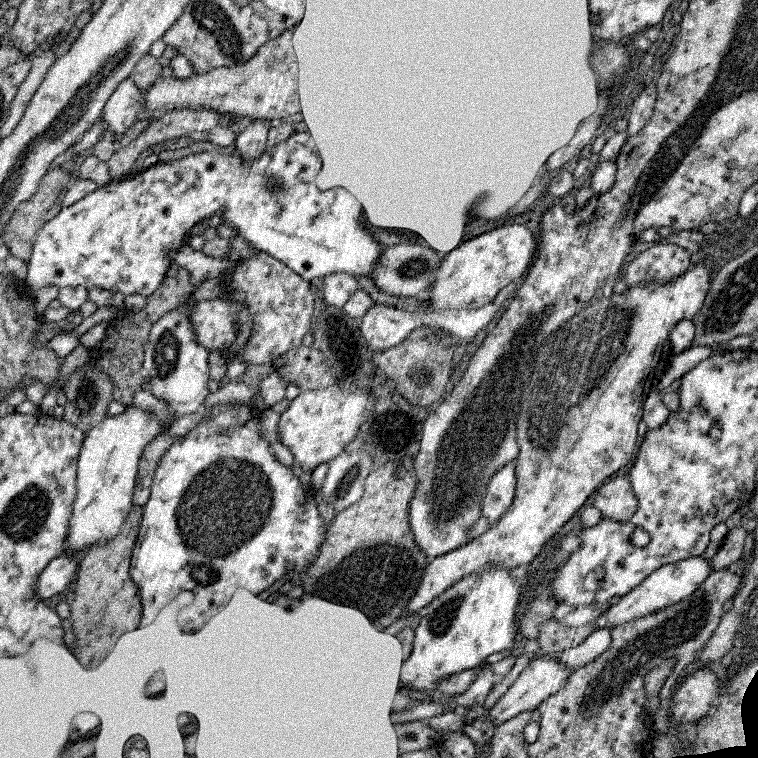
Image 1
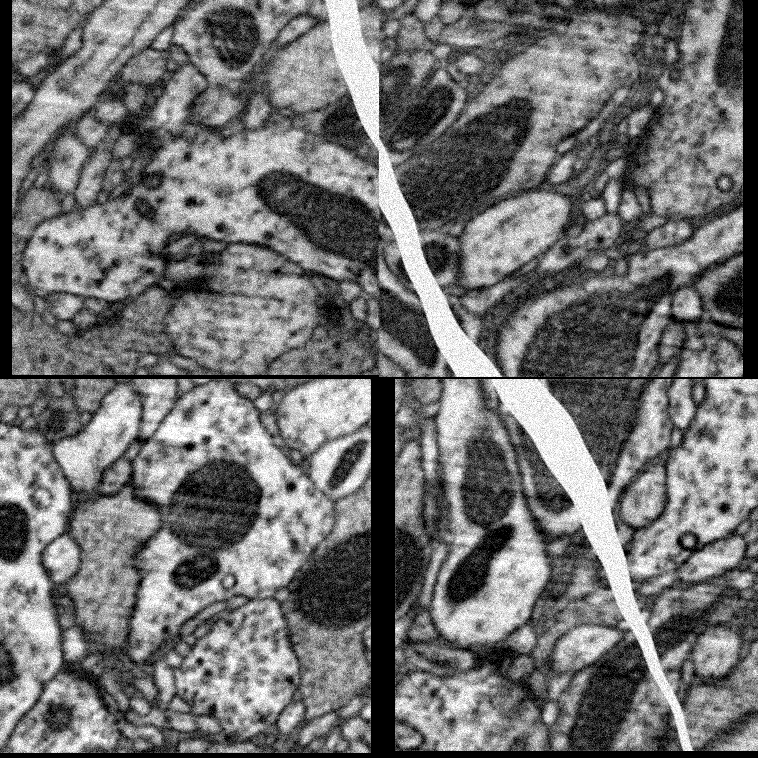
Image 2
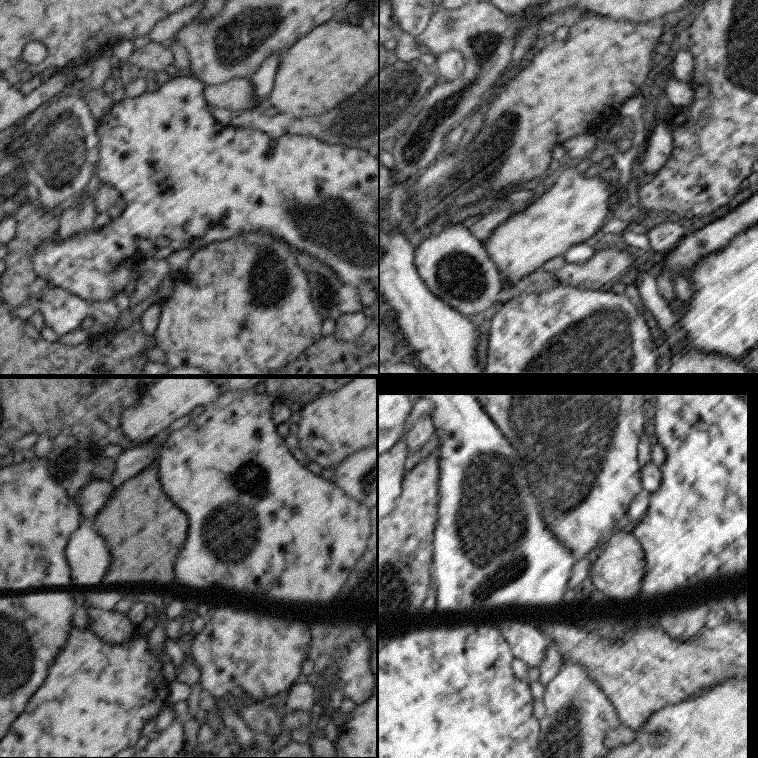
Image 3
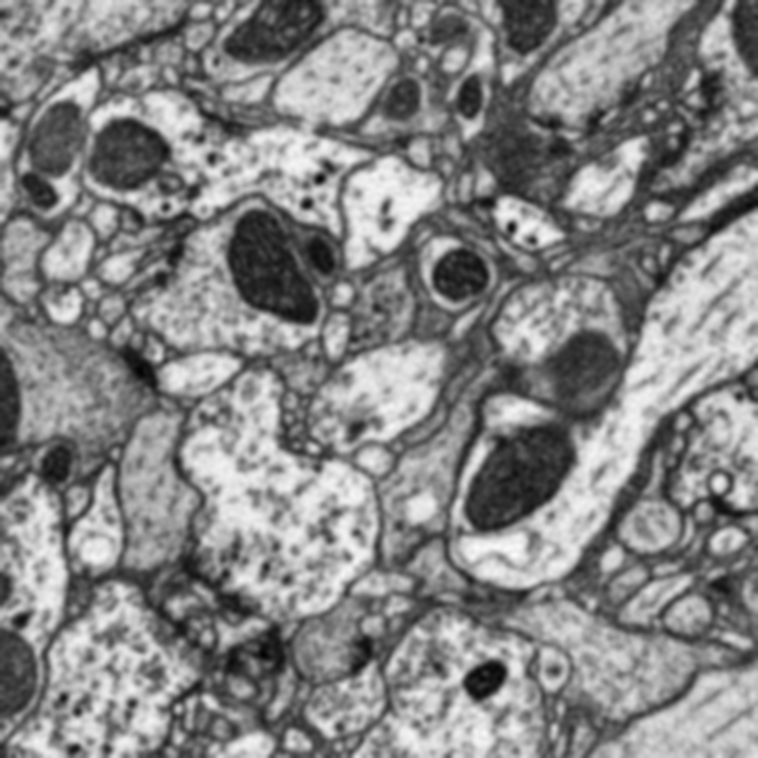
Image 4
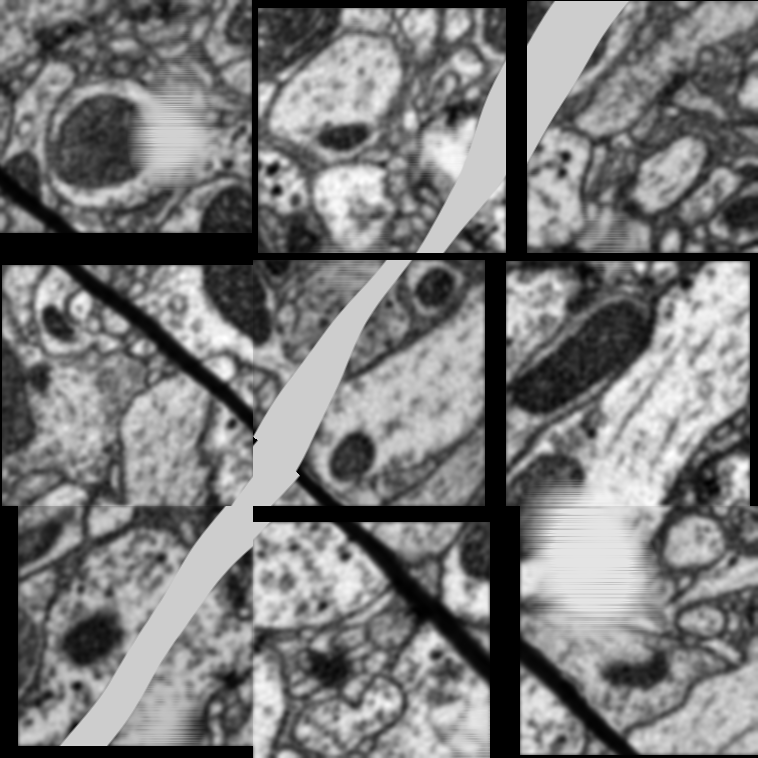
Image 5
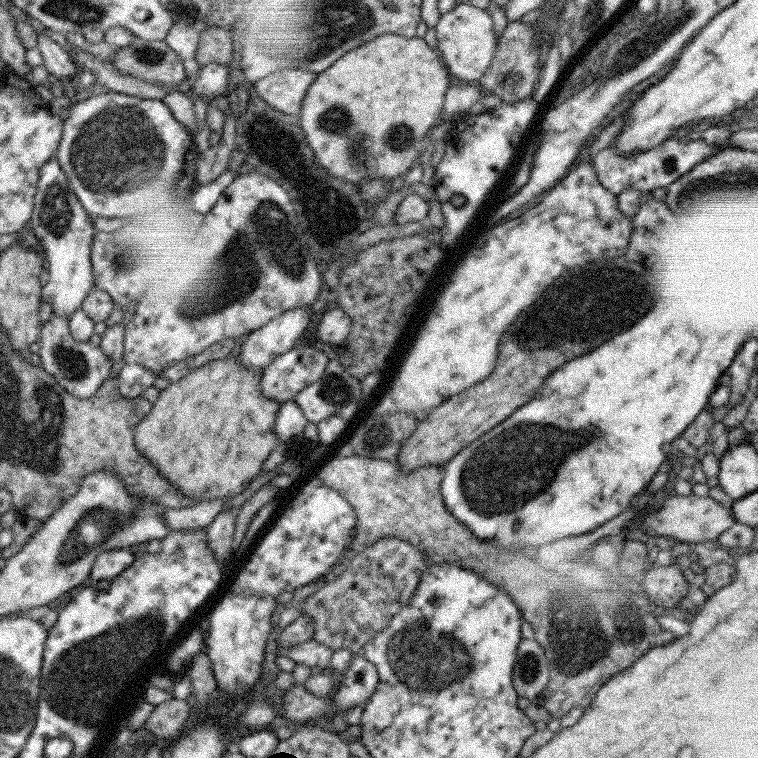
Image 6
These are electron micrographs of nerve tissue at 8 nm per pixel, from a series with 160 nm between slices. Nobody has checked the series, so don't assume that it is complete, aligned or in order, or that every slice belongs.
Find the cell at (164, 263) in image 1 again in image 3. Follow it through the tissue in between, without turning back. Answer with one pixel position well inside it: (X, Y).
(499, 579)

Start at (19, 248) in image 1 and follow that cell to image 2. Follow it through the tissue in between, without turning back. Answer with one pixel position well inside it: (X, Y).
(36, 205)

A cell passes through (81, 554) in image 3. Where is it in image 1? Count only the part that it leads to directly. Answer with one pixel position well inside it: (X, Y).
(61, 571)

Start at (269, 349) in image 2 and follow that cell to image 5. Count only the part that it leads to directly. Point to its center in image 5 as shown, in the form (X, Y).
(214, 294)

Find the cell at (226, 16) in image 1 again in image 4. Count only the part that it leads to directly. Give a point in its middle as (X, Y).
(287, 15)

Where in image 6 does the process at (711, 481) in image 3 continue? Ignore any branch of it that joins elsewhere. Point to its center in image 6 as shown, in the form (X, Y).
(741, 471)

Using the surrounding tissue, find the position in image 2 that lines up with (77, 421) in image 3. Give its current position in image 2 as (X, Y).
(57, 410)

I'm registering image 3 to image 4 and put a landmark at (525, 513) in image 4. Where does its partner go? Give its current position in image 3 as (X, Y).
(515, 555)

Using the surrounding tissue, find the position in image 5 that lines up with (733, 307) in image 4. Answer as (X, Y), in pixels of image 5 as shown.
(733, 328)

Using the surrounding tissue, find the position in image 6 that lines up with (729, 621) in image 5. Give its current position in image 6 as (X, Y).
(698, 599)

